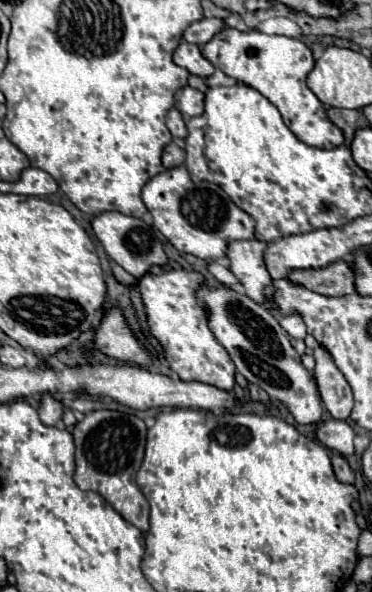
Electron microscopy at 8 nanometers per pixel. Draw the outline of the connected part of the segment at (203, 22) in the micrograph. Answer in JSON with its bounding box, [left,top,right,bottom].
[184,19,226,45]

